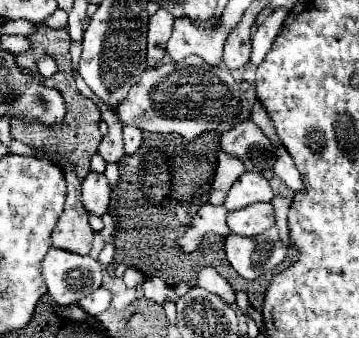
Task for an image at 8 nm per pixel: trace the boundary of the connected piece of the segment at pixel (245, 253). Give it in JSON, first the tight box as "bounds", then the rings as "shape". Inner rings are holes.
{"bounds":[224,227,287,279],"shape":[[[269,227],[255,237],[231,233],[225,238],[224,249],[231,267],[245,279],[257,279],[287,255],[287,245],[279,239],[277,227]]]}

